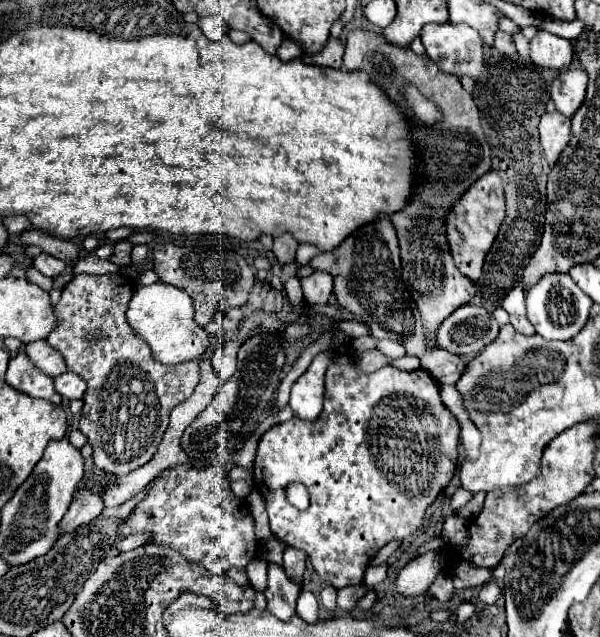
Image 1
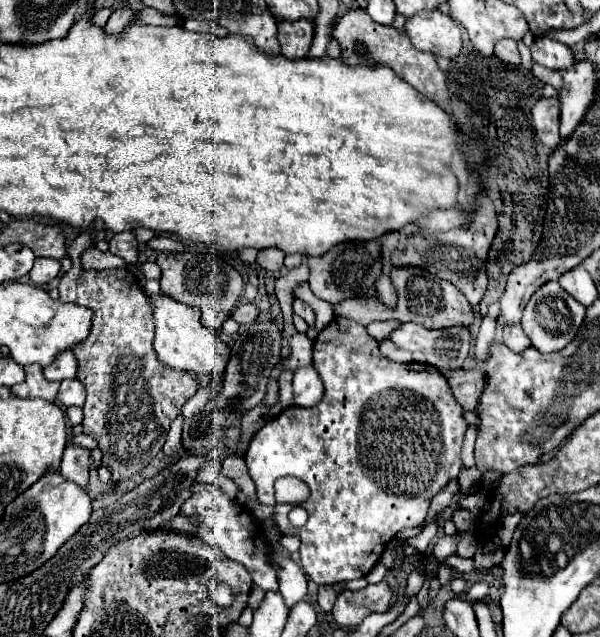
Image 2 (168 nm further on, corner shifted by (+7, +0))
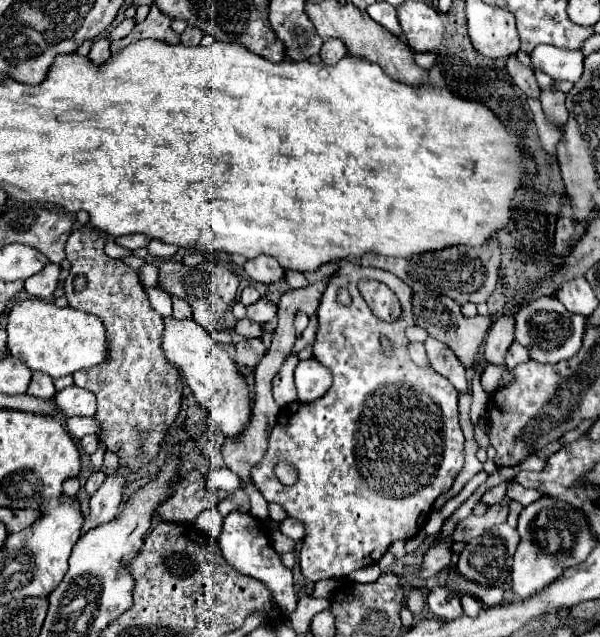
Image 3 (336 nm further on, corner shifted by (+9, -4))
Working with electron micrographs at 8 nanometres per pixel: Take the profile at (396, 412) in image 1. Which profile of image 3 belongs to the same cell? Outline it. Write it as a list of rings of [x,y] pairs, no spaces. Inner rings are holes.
[[[348,259],[340,261],[340,271],[338,271],[338,275],[334,279],[330,279],[330,285],[326,287],[326,291],[322,295],[322,301],[320,301],[320,307],[318,307],[318,331],[316,331],[316,341],[314,341],[314,357],[320,363],[324,363],[328,369],[332,369],[334,383],[328,389],[328,393],[324,397],[320,397],[318,401],[312,401],[312,403],[300,403],[300,401],[296,401],[296,403],[290,403],[290,405],[286,405],[286,407],[280,409],[278,423],[276,423],[276,427],[270,433],[268,451],[266,451],[262,463],[258,463],[252,469],[252,481],[254,481],[256,489],[264,495],[264,499],[280,503],[290,517],[294,517],[294,519],[298,519],[298,521],[302,521],[306,525],[306,535],[304,535],[302,549],[300,549],[300,569],[302,569],[302,575],[308,581],[312,581],[312,583],[316,583],[320,579],[330,579],[330,577],[344,577],[344,575],[348,575],[352,571],[358,571],[362,567],[376,565],[380,561],[380,557],[388,551],[388,547],[390,547],[392,541],[396,541],[396,539],[404,539],[404,541],[412,539],[424,527],[424,523],[428,519],[428,513],[434,507],[434,501],[452,487],[456,475],[460,473],[460,469],[464,465],[464,453],[462,453],[462,449],[464,449],[464,435],[462,435],[462,429],[460,429],[460,423],[458,423],[458,391],[440,373],[434,373],[434,369],[430,369],[430,367],[418,367],[416,363],[410,361],[410,357],[408,357],[408,345],[410,345],[410,341],[406,339],[404,331],[408,327],[414,327],[414,325],[416,325],[416,321],[414,321],[414,311],[412,311],[412,289],[404,281],[400,281],[394,273],[388,273],[384,269],[366,269],[366,267],[360,267],[358,263],[352,263]],[[364,277],[376,279],[376,281],[386,281],[388,287],[398,295],[398,299],[402,303],[402,309],[404,309],[400,321],[386,323],[386,321],[380,321],[378,317],[374,317],[370,313],[366,301],[360,297],[358,287],[356,287],[358,281],[364,279]],[[340,287],[346,287],[350,291],[350,297],[352,297],[352,305],[350,307],[342,307],[342,305],[336,303],[336,291]],[[380,335],[386,335],[392,341],[392,345],[394,345],[394,357],[382,357],[382,353],[380,353]],[[278,461],[288,461],[288,463],[296,465],[298,475],[300,475],[300,479],[298,479],[296,485],[284,487],[276,479],[274,465]]]

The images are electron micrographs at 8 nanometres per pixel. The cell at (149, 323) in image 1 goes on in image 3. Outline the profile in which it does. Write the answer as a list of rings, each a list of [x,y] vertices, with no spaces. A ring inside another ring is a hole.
[[[166,317],[162,343],[166,359],[180,369],[188,387],[196,393],[196,401],[207,411],[208,423],[216,425],[226,439],[238,439],[252,417],[252,399],[248,383],[230,355],[212,341],[202,325],[190,319],[178,321],[174,317]]]

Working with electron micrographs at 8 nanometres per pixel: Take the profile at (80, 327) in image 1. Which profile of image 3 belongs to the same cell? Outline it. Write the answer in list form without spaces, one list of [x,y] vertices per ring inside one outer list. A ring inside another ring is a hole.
[[[90,225],[78,227],[66,243],[66,259],[72,263],[70,275],[64,283],[66,299],[74,309],[96,313],[106,325],[110,343],[108,365],[80,369],[72,377],[78,387],[96,395],[96,421],[104,431],[100,439],[106,449],[120,457],[120,469],[116,475],[108,475],[100,489],[90,497],[90,513],[84,517],[80,537],[116,519],[122,501],[122,485],[126,481],[122,473],[126,469],[140,469],[158,455],[168,427],[172,427],[178,417],[182,399],[180,371],[168,363],[162,351],[162,317],[150,307],[148,295],[138,279],[138,271],[128,267],[122,259],[108,257],[104,253],[104,243],[106,235],[98,233]],[[76,275],[86,277],[86,287],[82,291],[72,287],[72,279]]]

